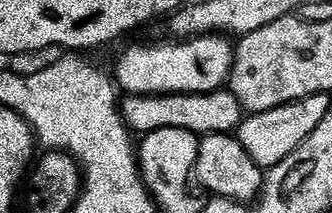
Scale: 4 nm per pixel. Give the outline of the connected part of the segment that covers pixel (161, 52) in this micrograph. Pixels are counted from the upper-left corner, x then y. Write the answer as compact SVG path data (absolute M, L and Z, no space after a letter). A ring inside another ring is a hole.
M224 35L185 38L173 43L177 44L127 49L117 60L115 80L120 91L131 96L174 96L180 92L216 92L228 85L235 48Z

